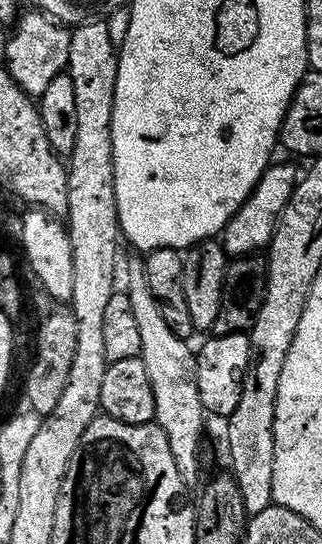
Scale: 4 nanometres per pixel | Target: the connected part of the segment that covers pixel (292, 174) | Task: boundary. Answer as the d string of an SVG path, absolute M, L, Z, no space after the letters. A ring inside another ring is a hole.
M271 163L260 175L256 187L244 199L244 203L228 219L228 223L222 228L220 244L227 258L245 257L257 254L265 250L270 244L272 235L276 231L276 223L292 195L294 186L298 184L300 169L294 165L277 165Z

